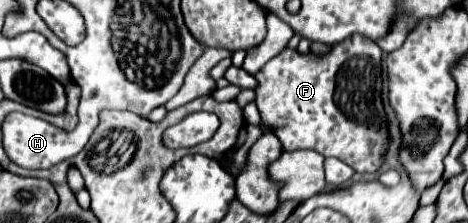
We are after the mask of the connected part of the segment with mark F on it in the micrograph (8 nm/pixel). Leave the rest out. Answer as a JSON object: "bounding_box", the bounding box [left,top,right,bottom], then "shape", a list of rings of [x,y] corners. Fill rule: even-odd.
{"bounding_box":[255,36,387,172],"shape":[[[349,36],[345,38],[341,44],[335,44],[329,52],[325,54],[313,54],[313,52],[307,52],[307,54],[301,54],[299,50],[291,50],[291,48],[285,48],[281,54],[277,54],[275,58],[271,58],[263,68],[261,72],[257,72],[257,98],[255,98],[255,104],[261,112],[261,124],[259,128],[261,130],[271,130],[283,144],[283,150],[301,150],[301,148],[309,148],[309,150],[315,150],[319,154],[323,154],[325,158],[333,156],[333,158],[339,158],[341,162],[345,162],[347,166],[351,166],[355,172],[375,172],[379,170],[381,162],[383,162],[383,154],[387,150],[387,126],[385,126],[385,112],[383,112],[383,104],[381,104],[381,48],[369,40],[367,36]]]}

